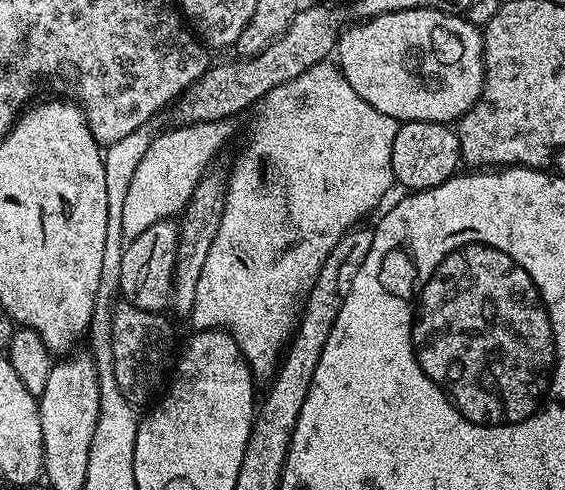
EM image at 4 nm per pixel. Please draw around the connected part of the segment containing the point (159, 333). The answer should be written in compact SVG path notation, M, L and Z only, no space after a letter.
M125 300L119 301L119 306L115 308L114 314L111 313L109 315L110 319L110 327L112 328L112 356L114 357L114 375L116 376L116 384L120 388L120 392L122 395L128 399L131 404L139 404L138 402L146 402L149 400L150 397L153 396L154 393L157 392L158 389L161 391L163 389L162 381L166 378L166 373L171 373L172 370L172 363L175 361L176 358L176 350L174 354L174 330L170 327L170 322L165 317L167 316L165 313L159 312L153 314L152 312L148 312L147 310L141 310L140 308L136 308L131 302L127 302Z

